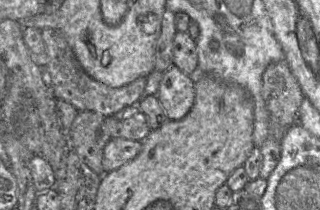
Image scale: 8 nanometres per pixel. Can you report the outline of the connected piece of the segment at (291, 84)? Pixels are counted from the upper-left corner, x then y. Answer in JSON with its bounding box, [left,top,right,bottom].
[259,60,304,179]

